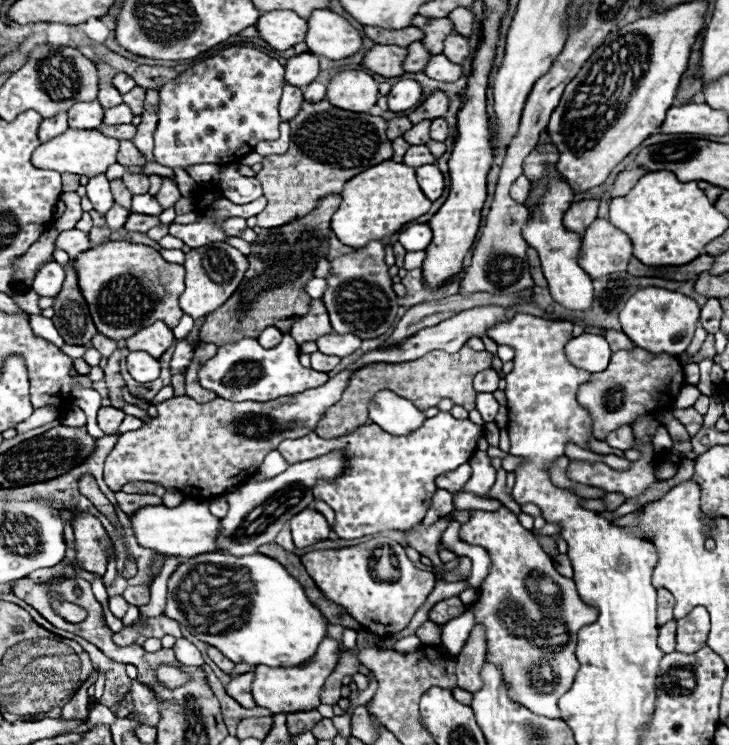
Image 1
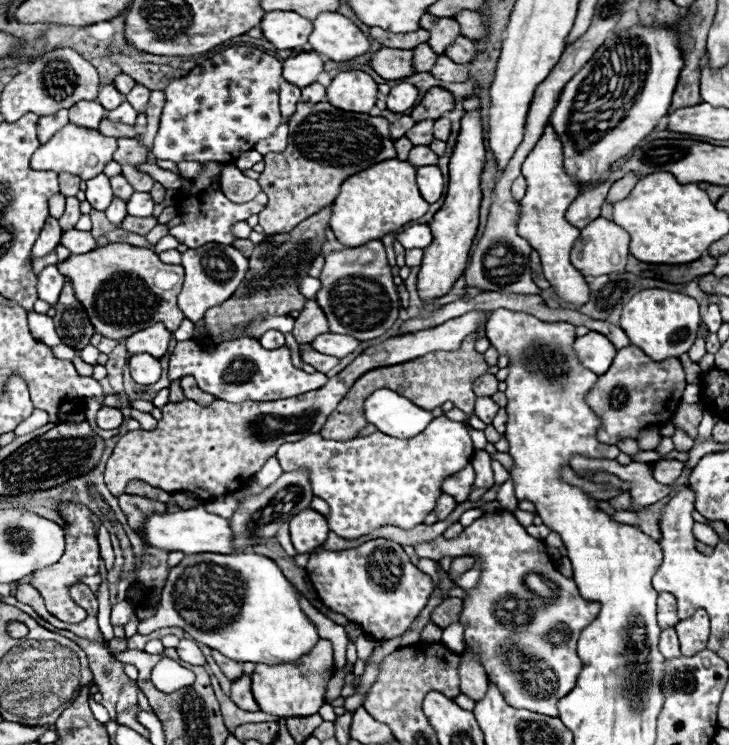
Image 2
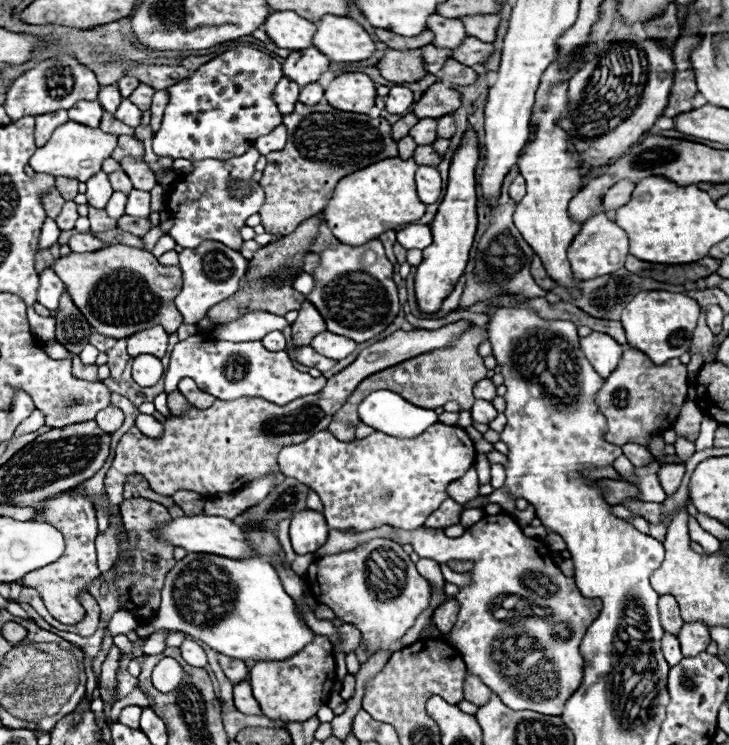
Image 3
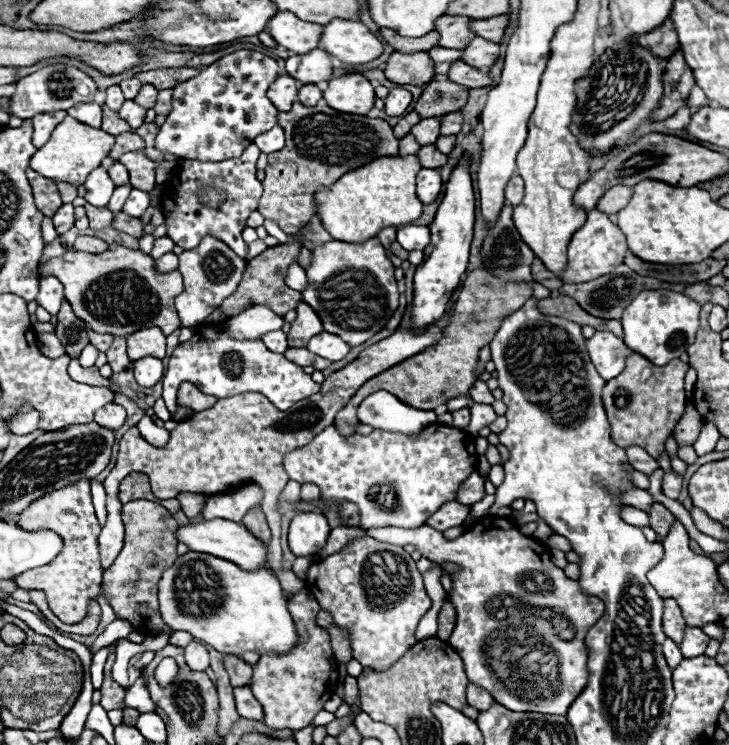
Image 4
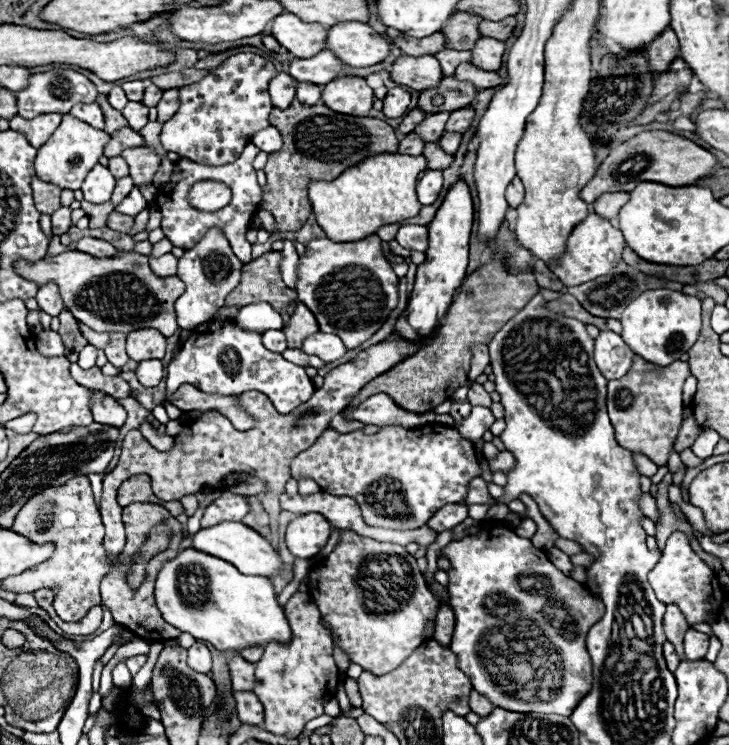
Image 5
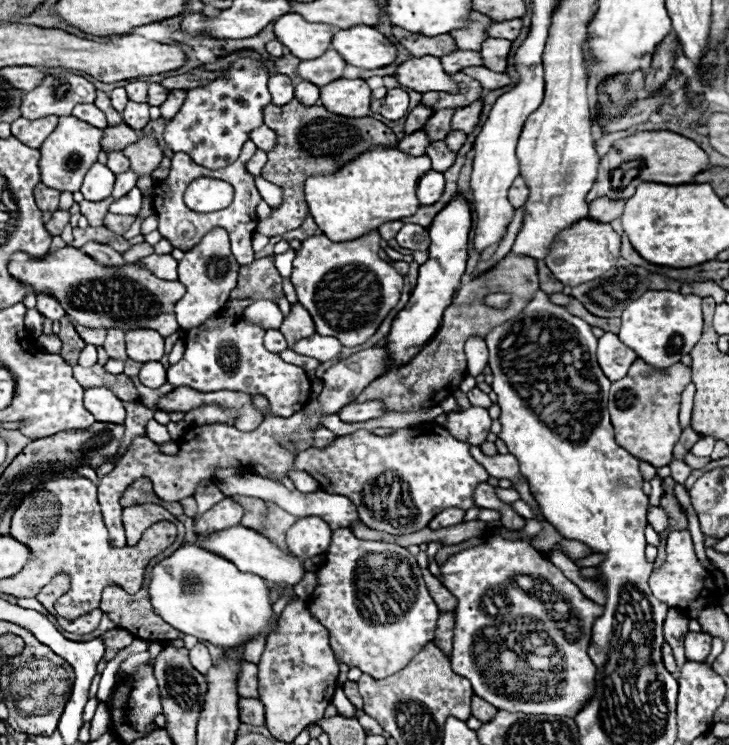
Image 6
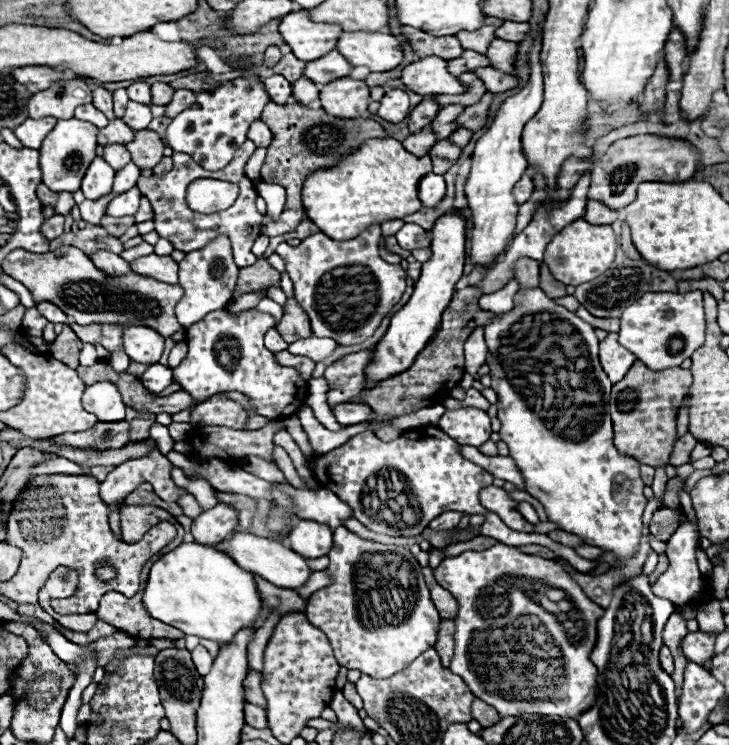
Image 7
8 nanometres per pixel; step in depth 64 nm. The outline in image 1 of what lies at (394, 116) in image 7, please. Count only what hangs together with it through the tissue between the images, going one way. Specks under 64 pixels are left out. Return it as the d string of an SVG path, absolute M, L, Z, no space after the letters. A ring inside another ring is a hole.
M400 80L398 84L392 86L388 94L388 108L392 112L404 112L414 106L418 106L422 98L422 88L414 80Z

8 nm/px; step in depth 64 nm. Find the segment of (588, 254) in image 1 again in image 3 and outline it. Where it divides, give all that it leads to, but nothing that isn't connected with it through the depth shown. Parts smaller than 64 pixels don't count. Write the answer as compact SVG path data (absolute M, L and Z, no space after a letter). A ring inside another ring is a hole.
M604 212L588 218L582 224L582 230L576 234L568 248L568 260L572 264L574 280L592 280L598 276L606 276L616 272L624 266L624 260L628 256L628 236L626 232L612 220L606 218Z

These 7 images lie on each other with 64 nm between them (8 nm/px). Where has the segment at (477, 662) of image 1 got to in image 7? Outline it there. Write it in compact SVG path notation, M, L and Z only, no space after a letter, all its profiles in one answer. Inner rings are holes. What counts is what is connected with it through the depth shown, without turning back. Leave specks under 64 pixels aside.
M476 698L472 704L472 716L474 716L474 720L478 720L482 724L482 728L488 728L490 724L496 724L496 720L500 720L498 712L490 704L482 702L480 698Z

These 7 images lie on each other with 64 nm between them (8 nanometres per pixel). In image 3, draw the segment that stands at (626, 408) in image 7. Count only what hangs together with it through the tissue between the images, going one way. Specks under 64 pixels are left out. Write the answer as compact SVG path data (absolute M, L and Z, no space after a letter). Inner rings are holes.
M628 348L622 354L618 368L604 380L604 386L596 394L596 404L608 420L606 440L616 446L622 446L624 442L648 446L654 436L662 436L672 428L686 402L686 394L686 366L678 358L656 366L640 350Z

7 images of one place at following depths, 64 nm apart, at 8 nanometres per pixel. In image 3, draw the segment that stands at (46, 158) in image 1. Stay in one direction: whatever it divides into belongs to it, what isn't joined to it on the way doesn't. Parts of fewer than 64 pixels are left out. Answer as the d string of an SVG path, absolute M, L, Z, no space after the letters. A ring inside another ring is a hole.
M68 120L46 142L46 146L38 148L34 156L30 158L30 166L38 174L50 174L50 176L64 176L64 178L76 178L78 182L86 182L94 172L100 172L102 162L110 158L112 150L116 148L116 136L102 132L100 128L88 128L84 124L76 124Z

